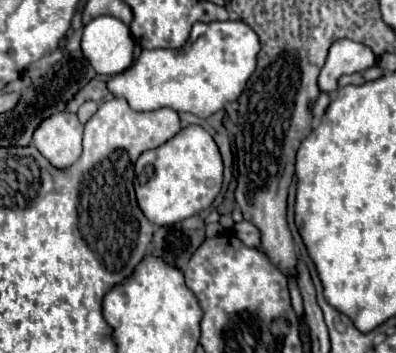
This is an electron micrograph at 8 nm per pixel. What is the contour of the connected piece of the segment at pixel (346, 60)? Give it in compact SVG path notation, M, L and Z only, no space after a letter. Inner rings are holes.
M338 39L328 51L328 59L318 77L318 87L322 93L332 93L338 89L338 77L360 73L372 65L376 65L376 57L370 47L350 39Z

